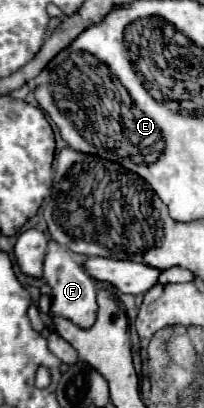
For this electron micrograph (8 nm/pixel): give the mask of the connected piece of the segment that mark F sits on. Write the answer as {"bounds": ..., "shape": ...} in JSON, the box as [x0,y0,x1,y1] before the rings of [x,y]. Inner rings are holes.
{"bounds":[43,241,99,329],"shape":[[[51,241],[49,251],[45,255],[43,277],[51,287],[51,313],[73,321],[81,329],[91,329],[97,319],[97,309],[99,309],[97,307],[97,289],[93,285],[93,279],[81,269],[75,253],[67,251],[63,245]]]}

